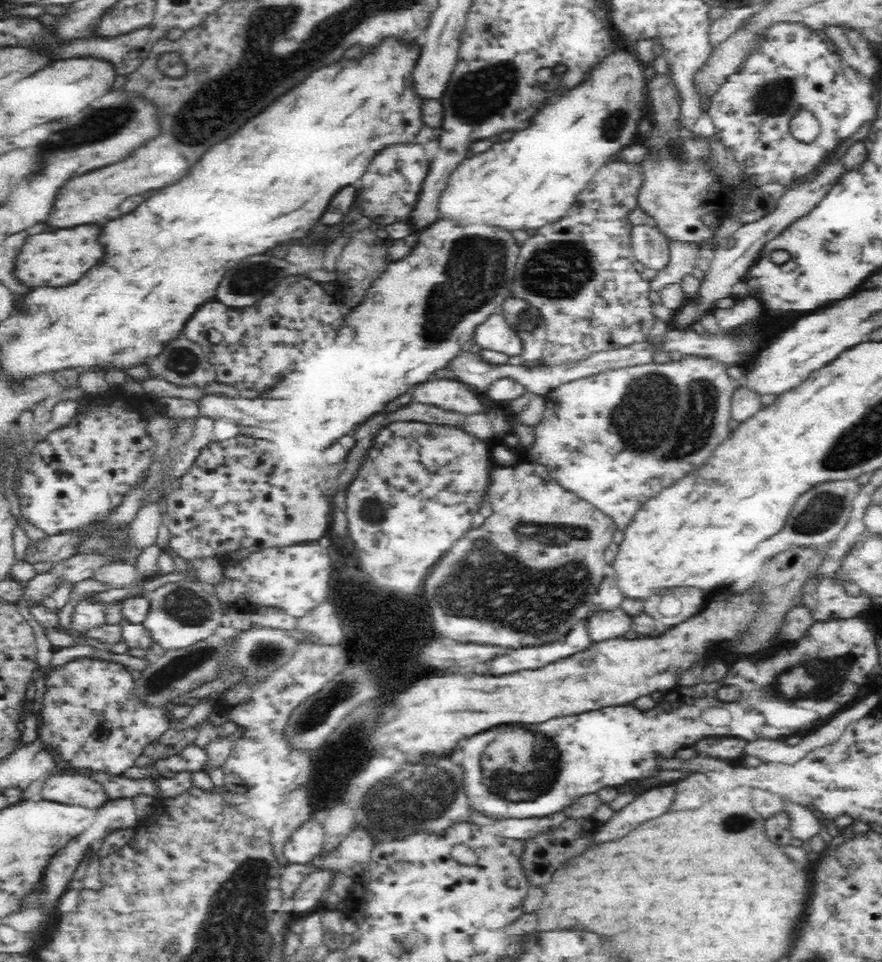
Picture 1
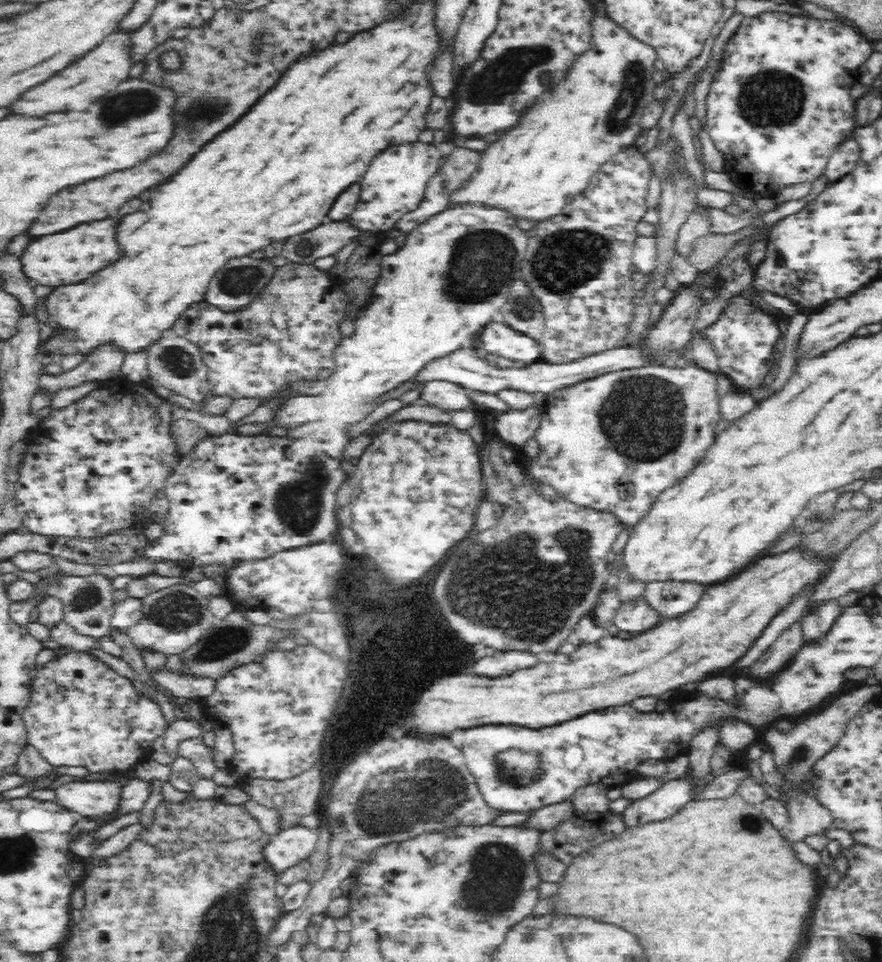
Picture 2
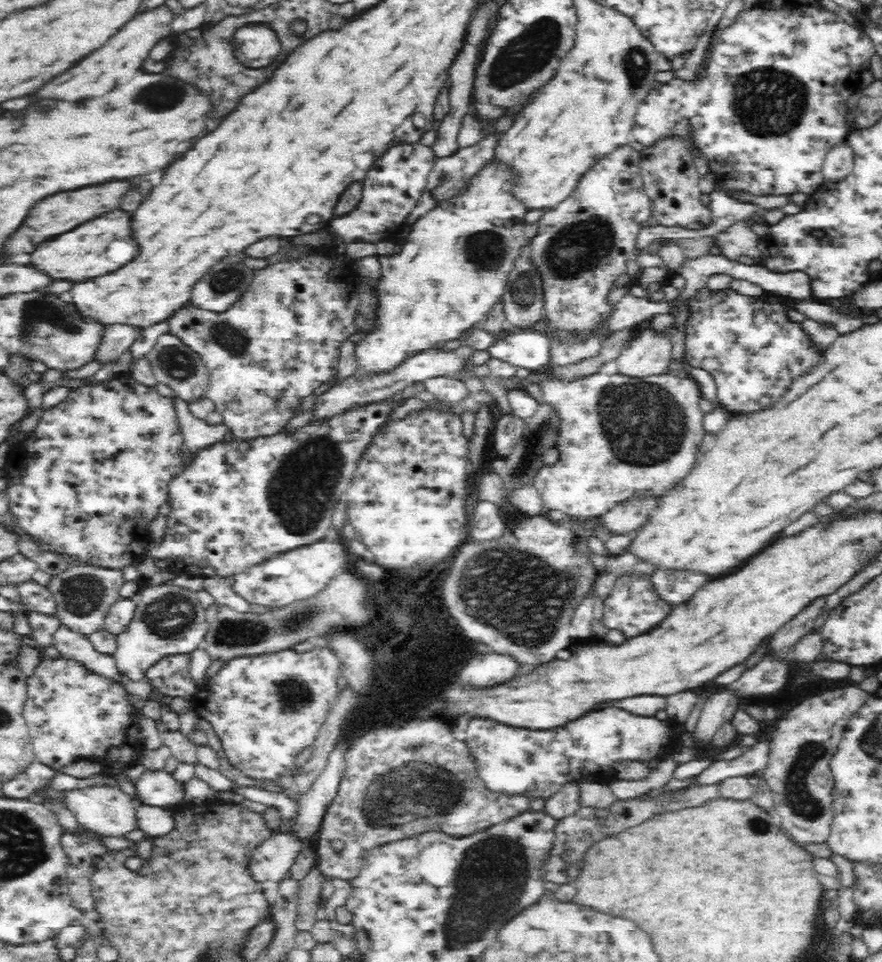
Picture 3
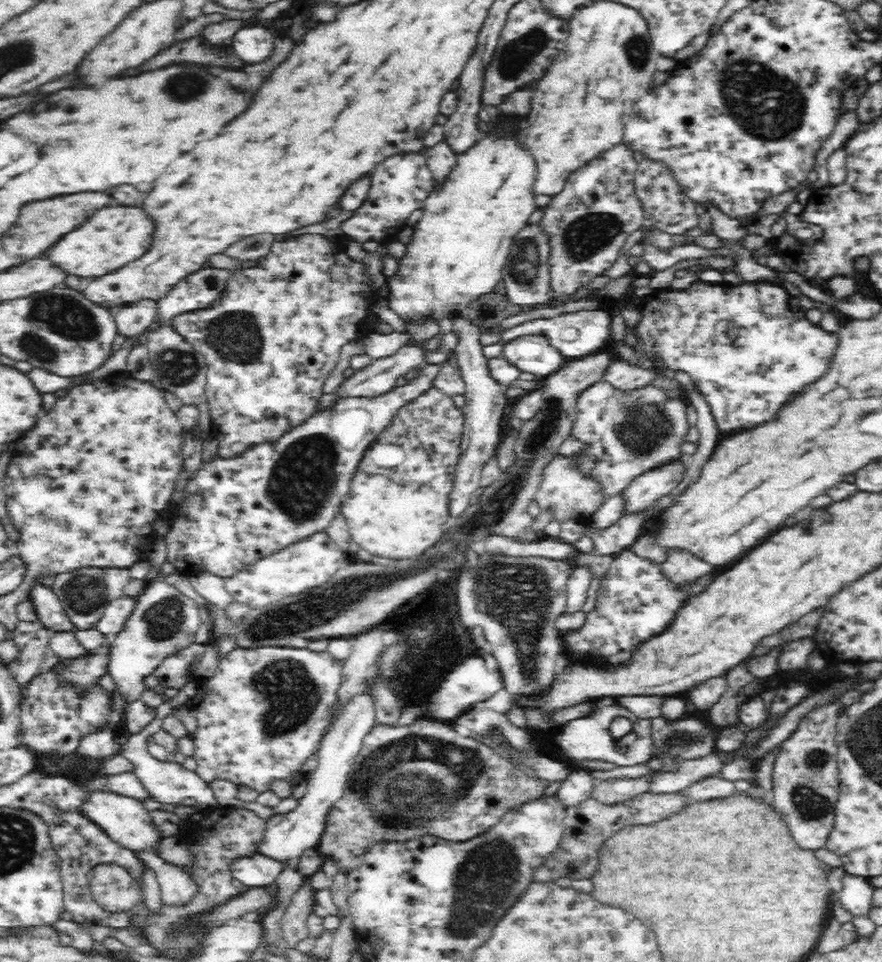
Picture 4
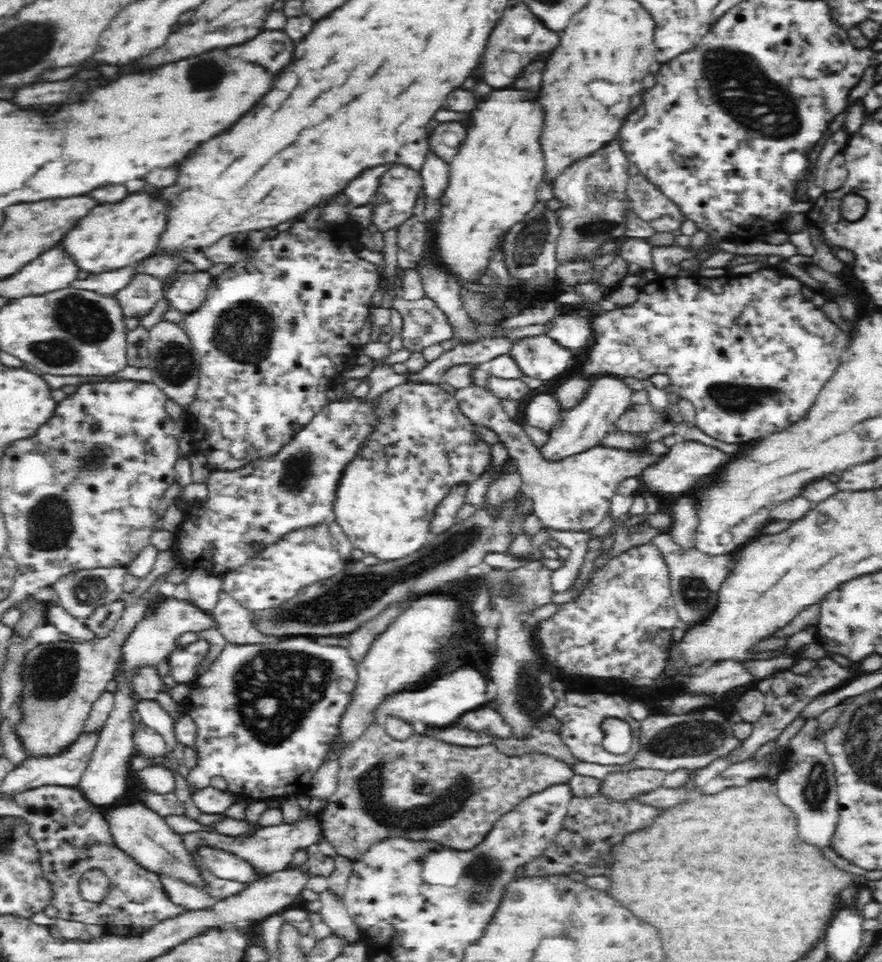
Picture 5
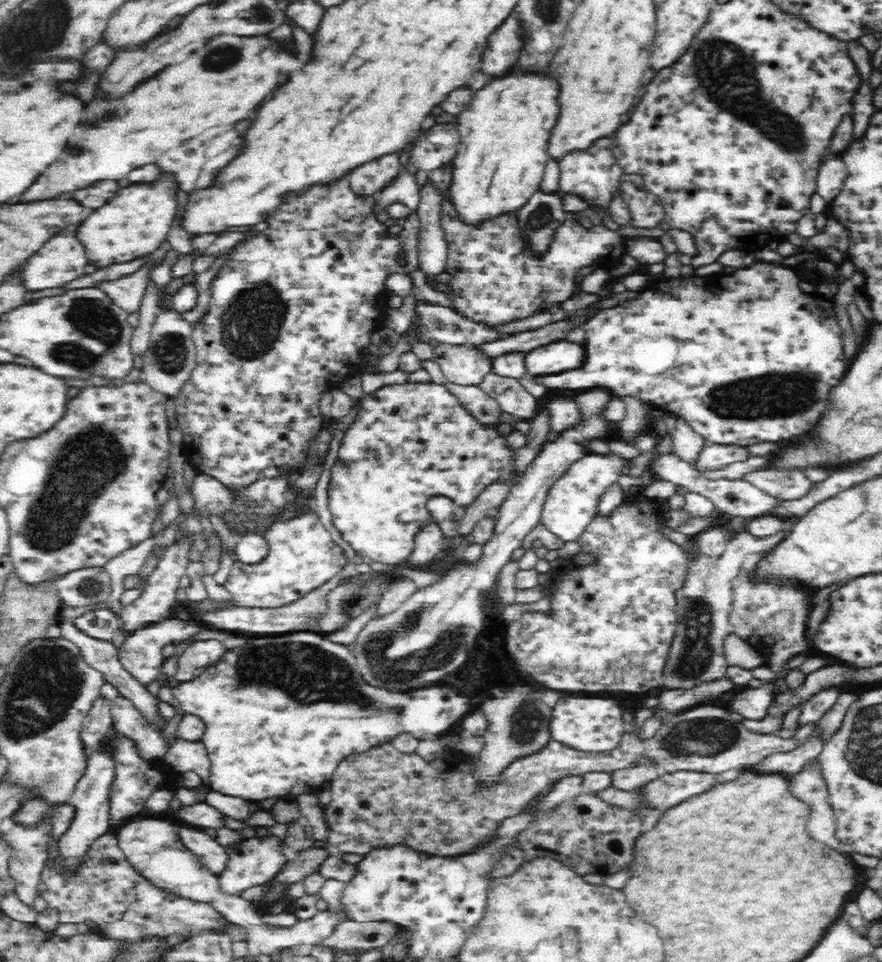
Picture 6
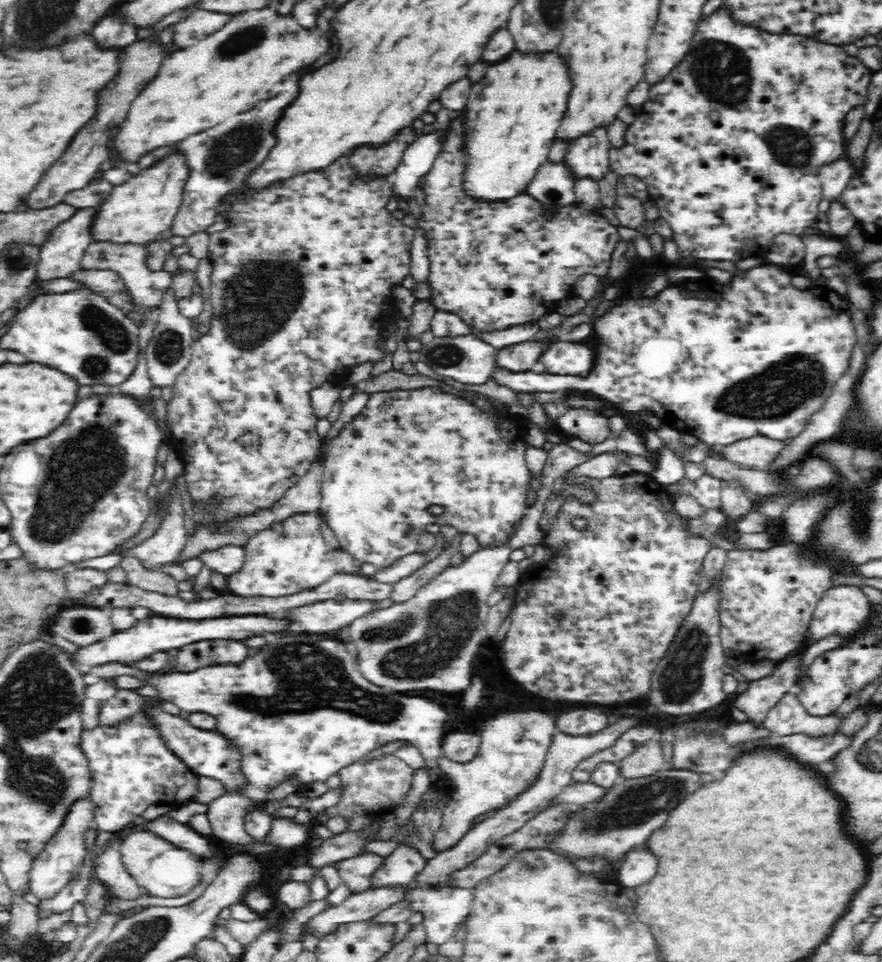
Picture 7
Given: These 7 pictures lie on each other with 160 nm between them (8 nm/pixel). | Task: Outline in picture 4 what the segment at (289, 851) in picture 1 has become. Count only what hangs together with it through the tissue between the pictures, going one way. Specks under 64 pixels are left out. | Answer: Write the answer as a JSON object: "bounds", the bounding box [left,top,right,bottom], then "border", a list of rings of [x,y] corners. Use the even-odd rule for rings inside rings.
{"bounds":[233,853,287,888],"border":[[[260,853],[243,857],[233,865],[234,876],[248,888],[270,888],[286,868],[287,862]]]}

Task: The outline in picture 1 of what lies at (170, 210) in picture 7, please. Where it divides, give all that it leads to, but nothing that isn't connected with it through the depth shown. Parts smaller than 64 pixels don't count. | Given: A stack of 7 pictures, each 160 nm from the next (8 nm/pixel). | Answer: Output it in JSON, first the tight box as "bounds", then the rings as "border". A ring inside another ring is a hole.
{"bounds":[14,224,102,286],"border":[[[92,224],[76,228],[60,228],[54,232],[42,232],[30,236],[22,250],[18,252],[14,274],[22,286],[64,286],[80,280],[86,270],[92,268],[96,258],[102,258],[102,248],[98,244],[98,228]]]}

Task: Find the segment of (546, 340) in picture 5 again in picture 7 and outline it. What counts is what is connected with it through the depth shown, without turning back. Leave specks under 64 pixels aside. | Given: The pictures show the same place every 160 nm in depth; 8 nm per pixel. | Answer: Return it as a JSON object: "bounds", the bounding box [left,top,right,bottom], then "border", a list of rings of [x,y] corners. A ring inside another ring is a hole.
{"bounds":[537,342,594,377],"border":[[[556,342],[550,344],[548,350],[543,350],[538,358],[537,368],[543,373],[570,374],[585,377],[594,364],[594,350],[584,344],[572,342]]]}

